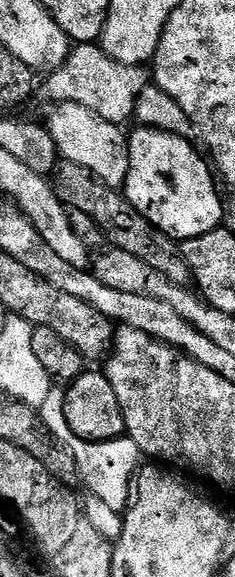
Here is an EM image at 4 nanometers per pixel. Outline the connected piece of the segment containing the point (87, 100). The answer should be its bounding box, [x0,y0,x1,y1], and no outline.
[44,44,150,124]

